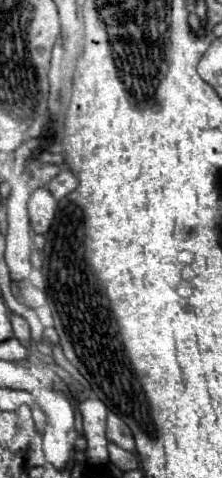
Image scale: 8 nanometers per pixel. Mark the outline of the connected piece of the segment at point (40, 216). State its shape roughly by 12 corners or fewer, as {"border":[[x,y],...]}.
{"border":[[45,187],[29,199],[29,219],[37,233],[47,233],[57,201]]}

